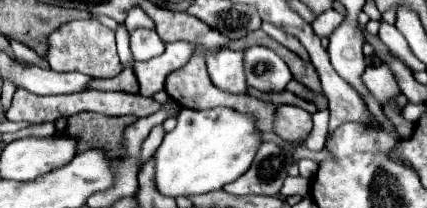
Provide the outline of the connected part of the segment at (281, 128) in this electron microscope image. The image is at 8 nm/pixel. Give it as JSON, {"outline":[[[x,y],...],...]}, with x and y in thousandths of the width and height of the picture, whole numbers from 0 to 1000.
{"outline":[[[653,510],[649,519],[649,587],[644,587],[644,635],[686,692],[710,692],[714,663],[724,654],[733,615],[728,548],[710,519],[696,510]]]}

